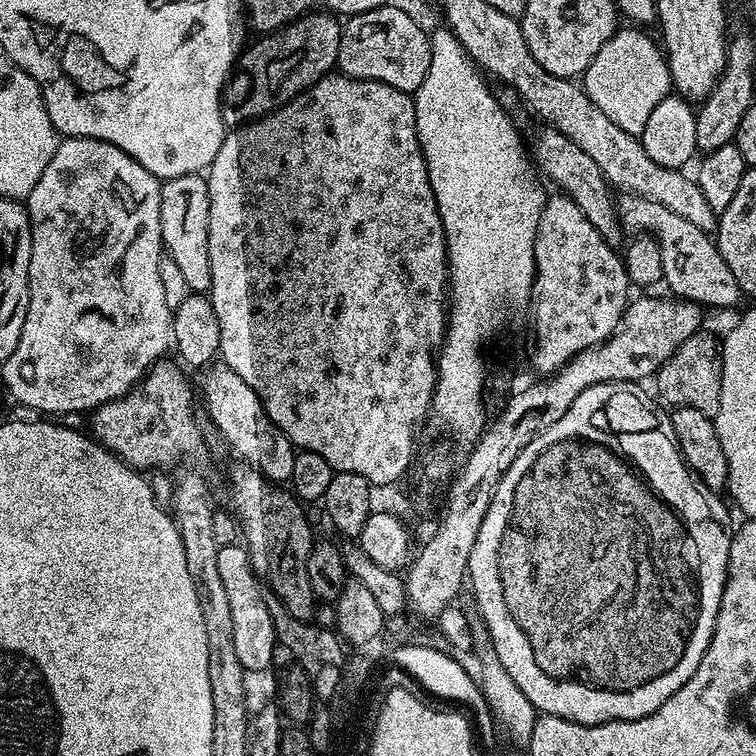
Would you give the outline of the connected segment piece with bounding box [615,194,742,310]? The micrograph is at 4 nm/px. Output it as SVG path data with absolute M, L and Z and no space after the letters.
M624 194L615 201L616 212L620 216L620 227L628 234L647 234L658 242L662 254L663 283L673 297L692 300L705 309L732 308L742 293L734 274L730 274L730 266L726 266L726 258L716 249L715 239L709 233L698 230L698 226L686 222L686 218L678 218L666 206L658 206L658 202L650 202L650 198Z

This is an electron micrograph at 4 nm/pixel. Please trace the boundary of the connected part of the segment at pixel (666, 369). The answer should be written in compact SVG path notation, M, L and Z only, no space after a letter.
M707 330L694 333L659 370L654 373L656 388L663 403L678 408L702 410L702 414L715 418L722 402L722 344Z

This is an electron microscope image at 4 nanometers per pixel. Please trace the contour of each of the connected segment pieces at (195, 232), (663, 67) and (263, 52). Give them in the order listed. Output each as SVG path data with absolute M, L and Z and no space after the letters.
M186 174L182 178L170 178L160 186L160 225L162 226L162 248L170 258L174 258L179 272L186 278L186 286L193 293L204 294L212 287L210 278L210 194L208 181L200 174Z
M636 26L621 27L594 54L588 69L582 77L584 92L614 122L614 126L622 126L626 134L639 138L642 130L646 130L646 122L654 106L662 102L673 91L671 79L668 75L668 61L661 45L656 44L647 36L647 31Z
M317 10L304 13L277 31L261 35L257 44L249 43L241 51L238 70L228 77L220 98L225 125L239 126L259 120L329 75L337 67L341 31L341 21L333 13Z

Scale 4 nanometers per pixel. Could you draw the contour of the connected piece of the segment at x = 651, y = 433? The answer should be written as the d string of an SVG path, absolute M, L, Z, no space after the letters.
M613 382L582 390L578 398L574 398L570 410L566 410L558 422L542 430L542 434L538 434L538 438L534 438L534 442L530 442L504 471L486 510L486 518L482 518L478 542L474 542L474 550L470 550L470 588L472 584L480 616L484 619L481 620L483 627L493 640L502 666L506 666L506 674L518 682L518 690L530 698L537 713L561 716L576 724L637 720L658 710L666 698L676 693L690 674L698 670L698 662L702 662L702 654L706 654L728 577L730 532L723 524L728 508L717 493L705 488L685 462L676 445L671 415L663 407L655 408L636 388L639 387L628 382Z

